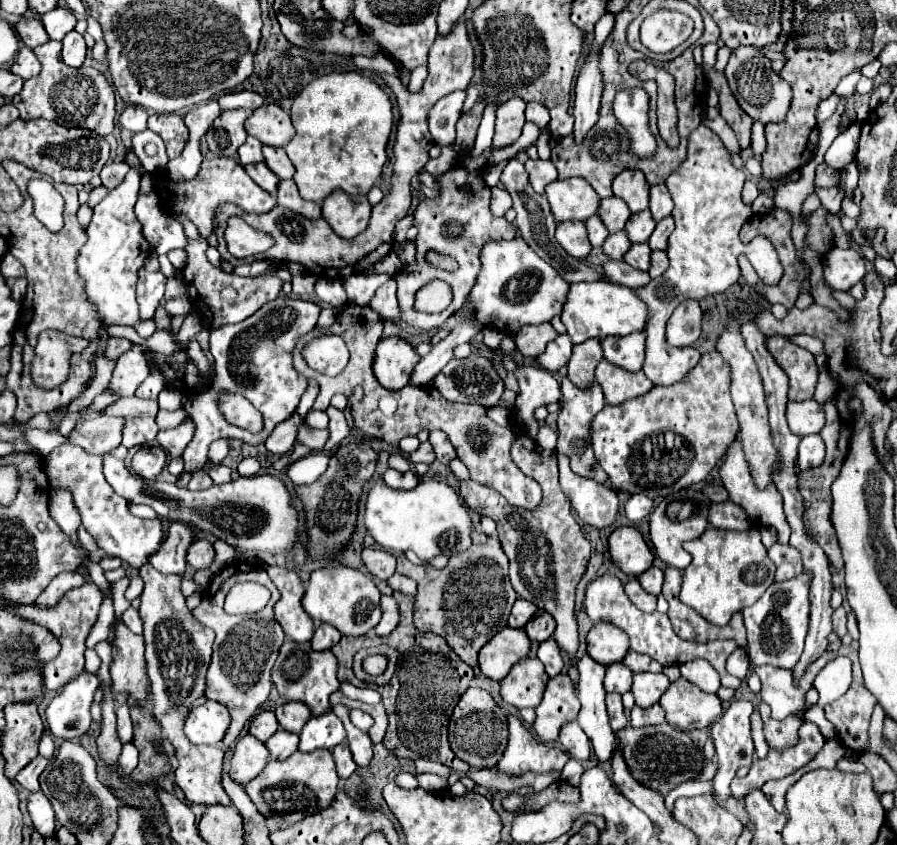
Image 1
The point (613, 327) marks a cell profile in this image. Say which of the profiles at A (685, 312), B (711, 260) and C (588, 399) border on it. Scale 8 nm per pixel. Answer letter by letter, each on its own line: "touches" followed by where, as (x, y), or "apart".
A: apart
B: touches (645, 305)
C: apart

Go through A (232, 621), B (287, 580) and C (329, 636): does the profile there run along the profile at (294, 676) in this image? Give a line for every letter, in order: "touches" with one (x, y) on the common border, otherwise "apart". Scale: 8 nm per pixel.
A: touches (274, 663)
B: touches (296, 640)
C: touches (317, 650)

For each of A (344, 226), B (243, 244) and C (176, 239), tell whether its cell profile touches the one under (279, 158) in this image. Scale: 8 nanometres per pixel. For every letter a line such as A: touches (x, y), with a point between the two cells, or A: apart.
A: apart
B: apart
C: apart

